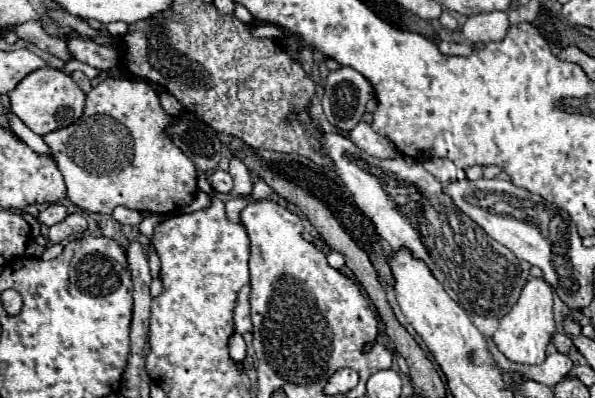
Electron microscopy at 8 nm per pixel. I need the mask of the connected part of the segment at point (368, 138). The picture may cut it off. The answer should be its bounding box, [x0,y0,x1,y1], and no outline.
[350,121,400,159]

